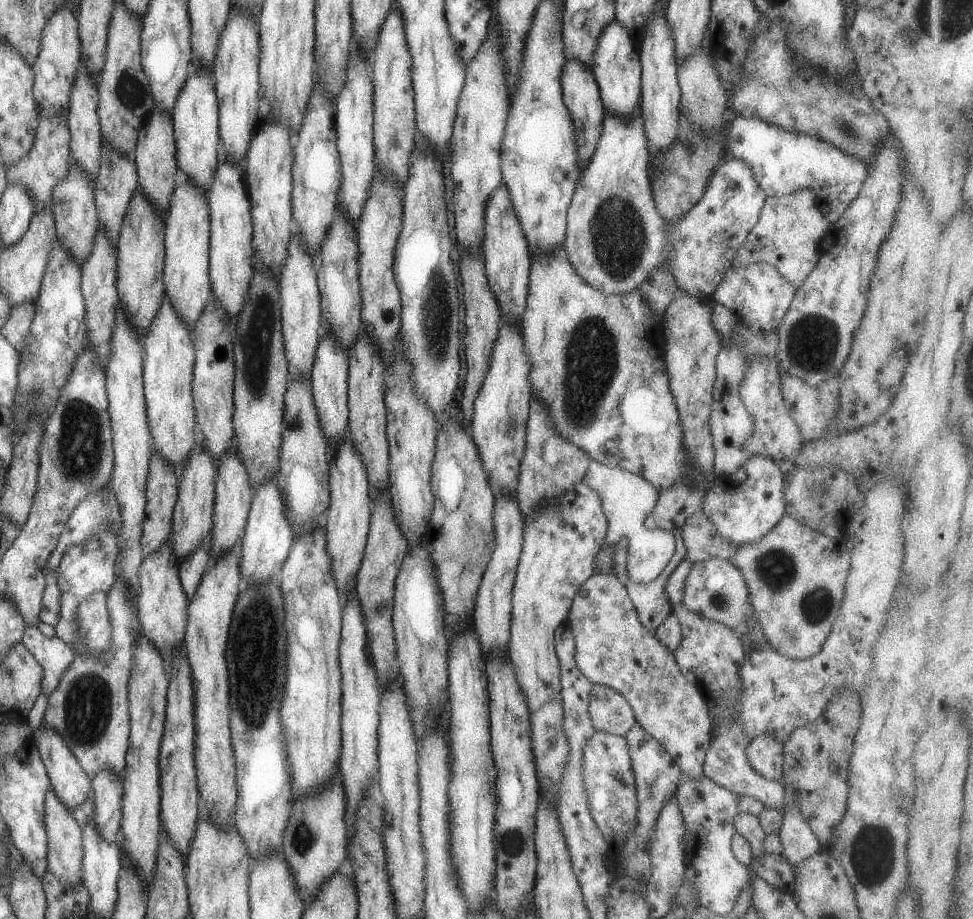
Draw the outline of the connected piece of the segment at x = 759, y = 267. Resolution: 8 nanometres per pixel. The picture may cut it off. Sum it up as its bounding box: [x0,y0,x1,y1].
[711,263,794,335]

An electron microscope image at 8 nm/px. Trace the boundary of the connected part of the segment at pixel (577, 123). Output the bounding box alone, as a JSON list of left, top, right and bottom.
[560,58,603,176]

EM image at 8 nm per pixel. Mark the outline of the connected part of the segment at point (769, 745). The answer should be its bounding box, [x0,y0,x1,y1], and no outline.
[747,732,783,781]

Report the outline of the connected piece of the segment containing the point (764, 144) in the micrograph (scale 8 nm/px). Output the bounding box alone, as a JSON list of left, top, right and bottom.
[723,114,865,224]

